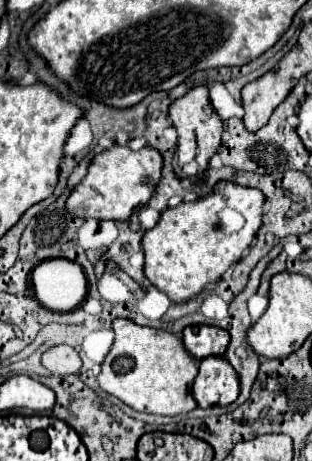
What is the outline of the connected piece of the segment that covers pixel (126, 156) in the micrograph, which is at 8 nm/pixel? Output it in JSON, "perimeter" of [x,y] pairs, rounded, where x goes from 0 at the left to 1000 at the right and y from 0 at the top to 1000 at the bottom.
{"perimeter":[[[365,315],[359,323],[340,323],[295,345],[282,375],[263,384],[263,393],[237,406],[237,414],[212,432],[212,458],[256,475],[301,471],[301,475],[404,479],[417,475],[417,466],[429,466],[481,436],[513,393],[513,371],[519,371],[519,336],[500,323],[462,319],[449,328],[417,328],[410,319]]]}

